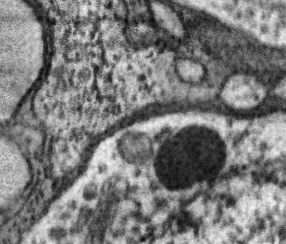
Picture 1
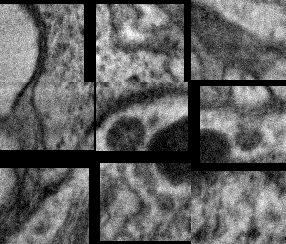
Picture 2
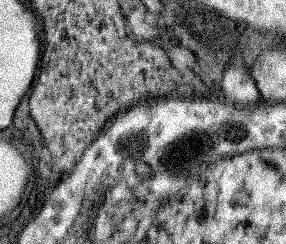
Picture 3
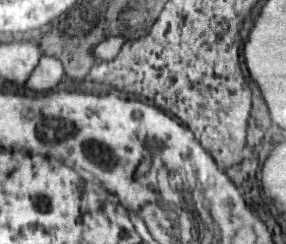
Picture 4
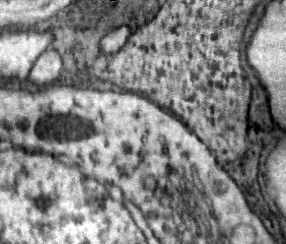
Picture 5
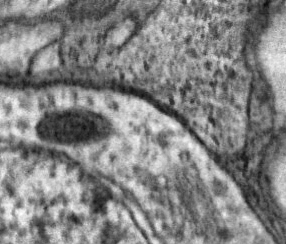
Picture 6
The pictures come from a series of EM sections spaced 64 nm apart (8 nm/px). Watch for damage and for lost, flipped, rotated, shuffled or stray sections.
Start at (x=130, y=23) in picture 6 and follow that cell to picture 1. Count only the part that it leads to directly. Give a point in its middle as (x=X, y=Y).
(x=190, y=71)

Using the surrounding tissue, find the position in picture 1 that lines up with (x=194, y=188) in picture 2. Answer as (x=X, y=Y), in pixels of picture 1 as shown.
(x=195, y=180)

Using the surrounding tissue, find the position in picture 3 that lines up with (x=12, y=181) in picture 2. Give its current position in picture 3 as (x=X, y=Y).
(x=28, y=168)

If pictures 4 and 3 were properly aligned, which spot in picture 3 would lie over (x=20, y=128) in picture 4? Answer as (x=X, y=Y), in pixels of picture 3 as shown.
(x=262, y=128)

